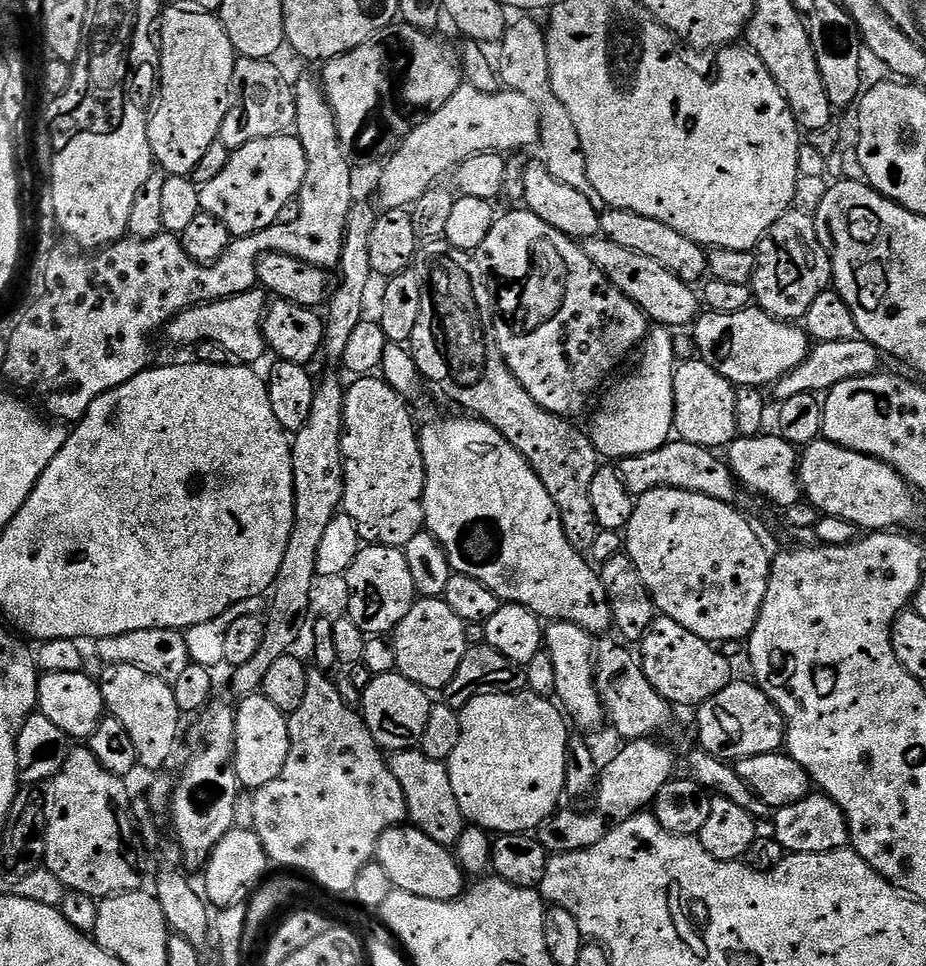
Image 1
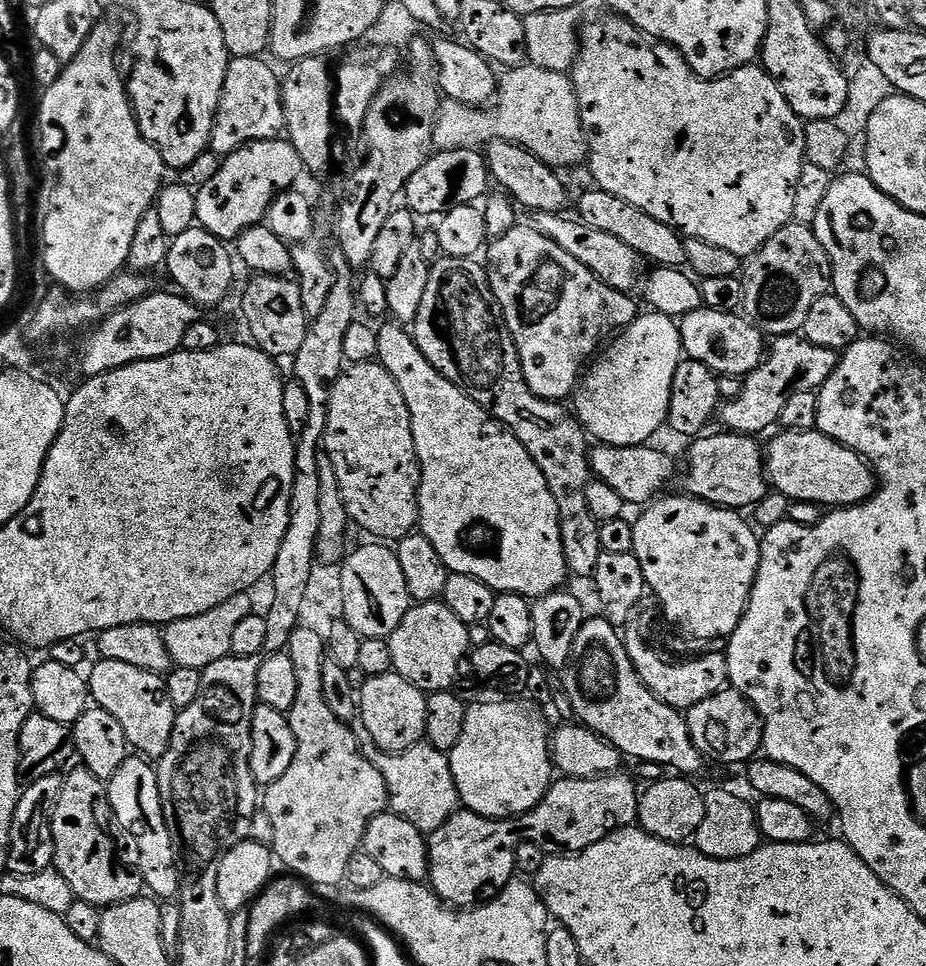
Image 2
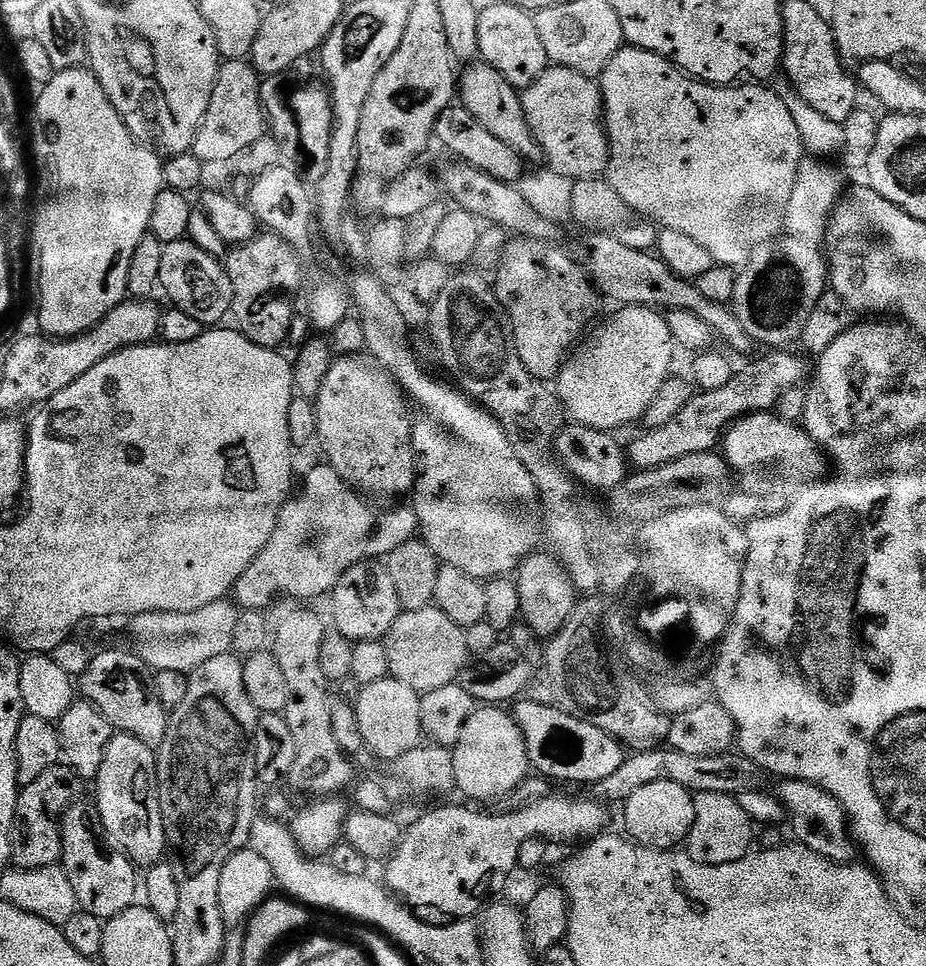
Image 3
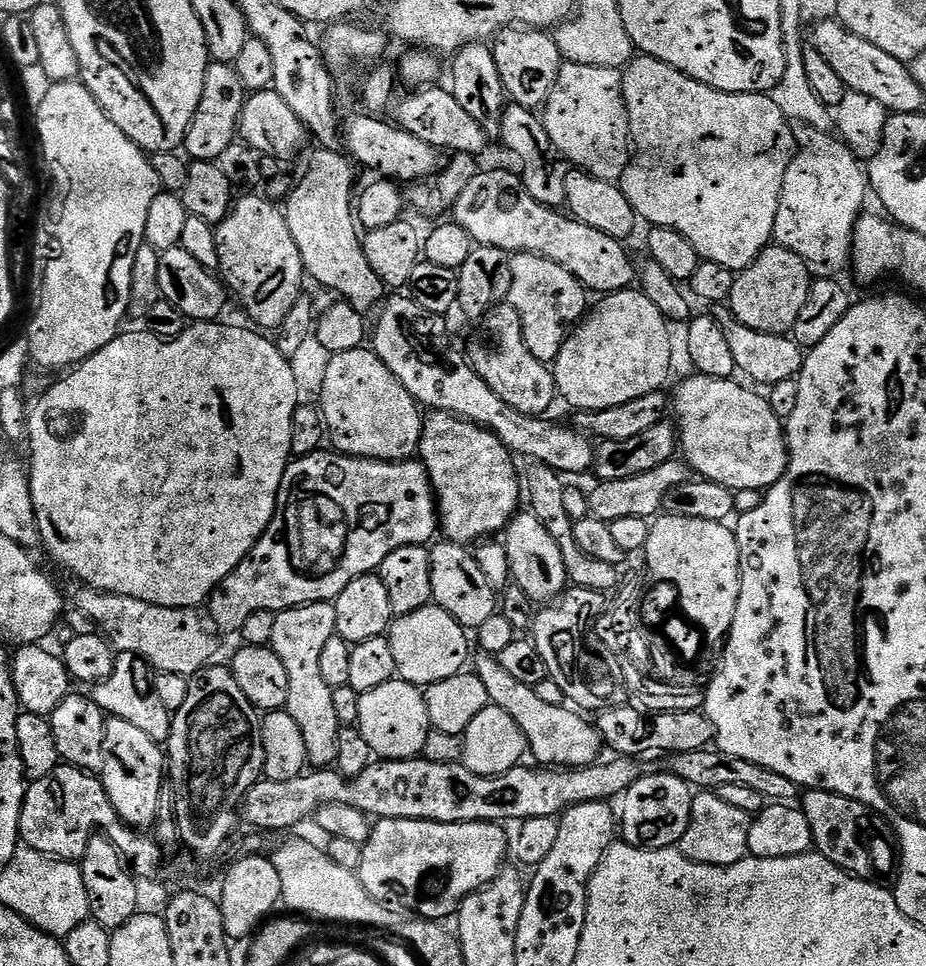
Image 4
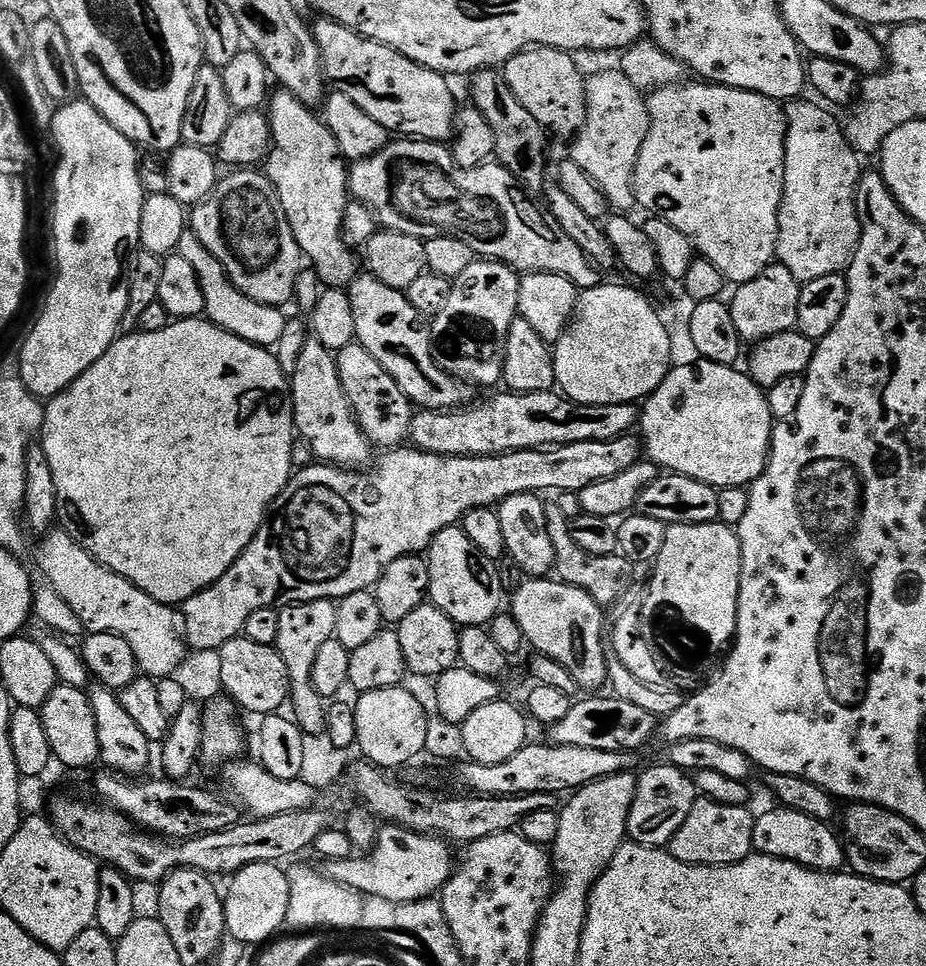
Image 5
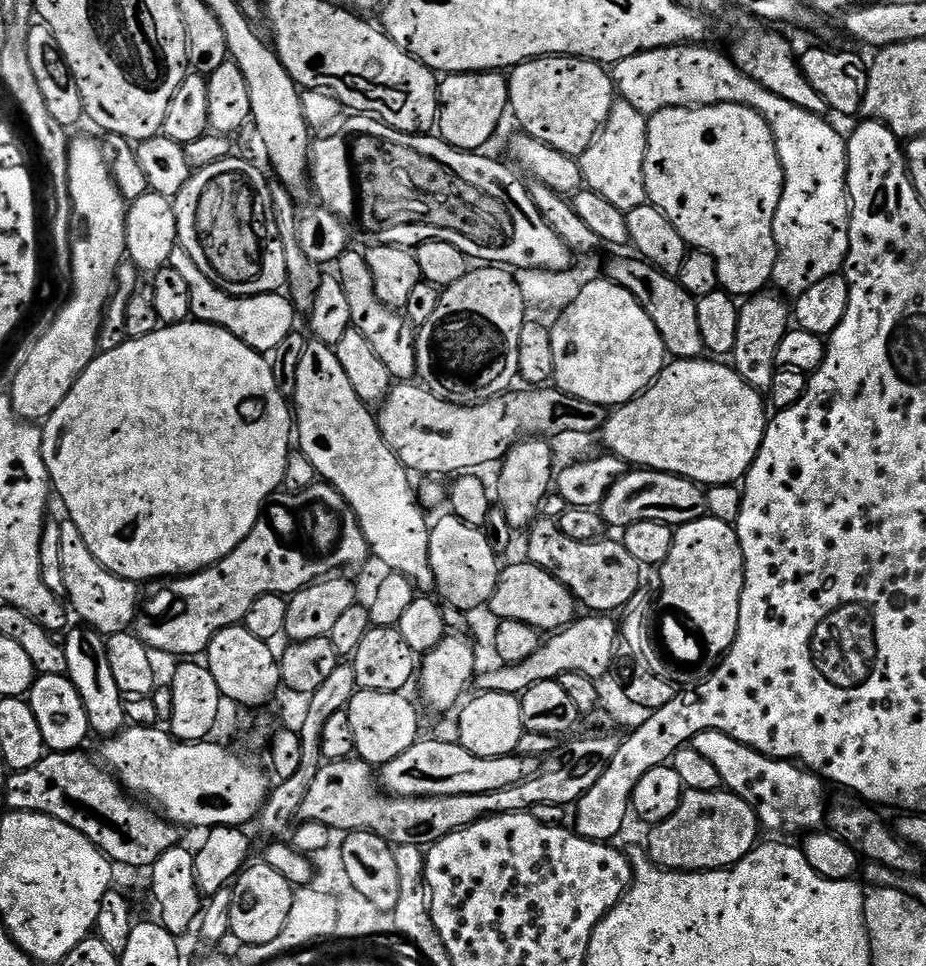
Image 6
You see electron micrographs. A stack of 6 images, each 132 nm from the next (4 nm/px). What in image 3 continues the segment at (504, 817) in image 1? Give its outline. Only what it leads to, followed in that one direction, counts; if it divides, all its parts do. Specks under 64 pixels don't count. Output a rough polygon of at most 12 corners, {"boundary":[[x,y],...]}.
{"boundary":[[477,707],[454,745],[455,787],[511,797],[530,776],[524,733]]}

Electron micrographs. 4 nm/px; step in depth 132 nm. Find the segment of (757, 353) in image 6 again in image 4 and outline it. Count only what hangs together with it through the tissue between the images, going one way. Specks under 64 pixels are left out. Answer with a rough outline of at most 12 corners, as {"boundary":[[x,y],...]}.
{"boundary":[[769,246],[736,276],[730,307],[791,333],[812,289],[806,262]]}

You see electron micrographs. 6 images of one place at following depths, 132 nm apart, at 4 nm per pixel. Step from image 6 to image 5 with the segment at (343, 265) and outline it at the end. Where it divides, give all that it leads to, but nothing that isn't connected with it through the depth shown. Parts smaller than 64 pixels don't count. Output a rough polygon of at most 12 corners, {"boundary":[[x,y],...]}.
{"boundary":[[357,275],[356,340],[417,409],[473,403],[404,292]]}

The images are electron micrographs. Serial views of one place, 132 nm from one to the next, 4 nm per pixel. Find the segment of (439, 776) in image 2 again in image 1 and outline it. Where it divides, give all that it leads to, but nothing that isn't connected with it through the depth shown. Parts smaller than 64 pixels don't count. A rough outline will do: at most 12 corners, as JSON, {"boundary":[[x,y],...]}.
{"boundary":[[418,748],[389,764],[411,823],[455,847],[466,821],[447,765]]}

